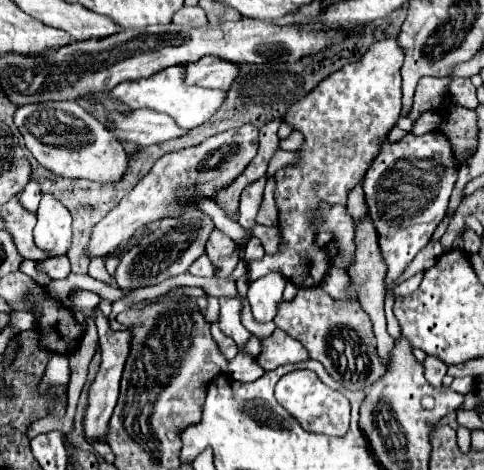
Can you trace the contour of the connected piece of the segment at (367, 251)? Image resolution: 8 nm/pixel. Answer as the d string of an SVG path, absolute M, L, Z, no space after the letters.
M355 186L349 194L349 214L355 220L355 262L349 268L349 276L351 282L357 284L357 288L361 288L361 306L363 310L369 314L371 322L373 322L373 332L377 336L377 352L383 360L389 358L389 352L393 348L393 338L387 334L385 330L385 314L383 314L383 298L385 298L385 262L381 258L381 250L379 250L379 242L377 242L377 230L367 214L367 204L365 204L365 194L361 186Z

